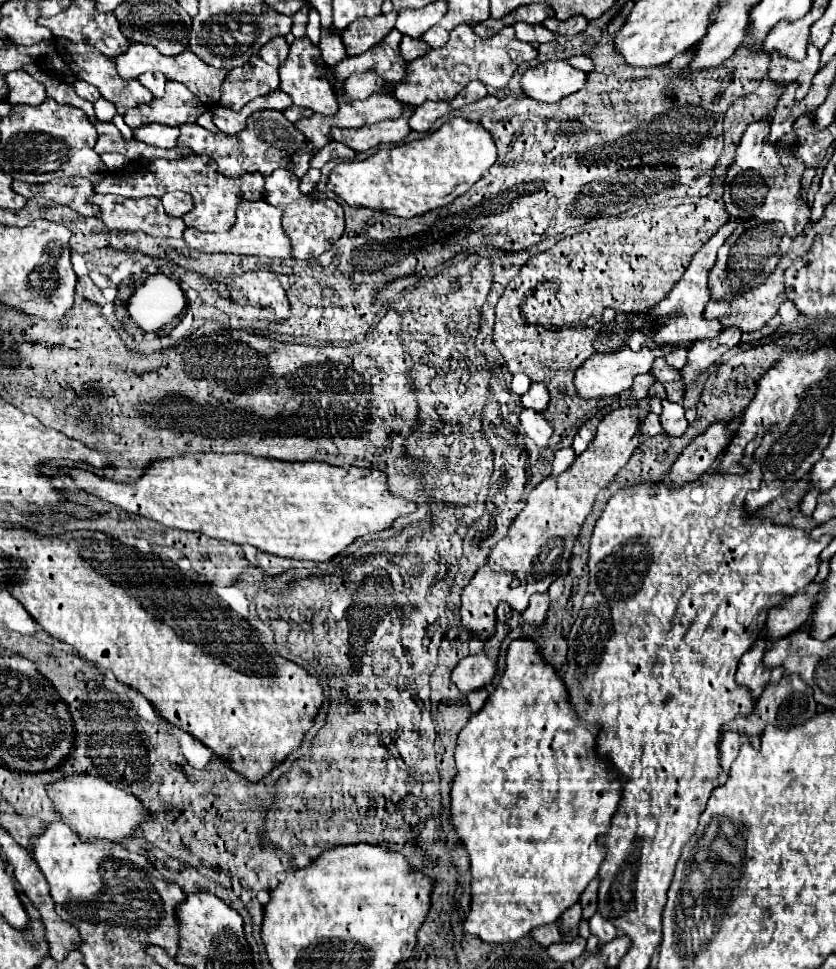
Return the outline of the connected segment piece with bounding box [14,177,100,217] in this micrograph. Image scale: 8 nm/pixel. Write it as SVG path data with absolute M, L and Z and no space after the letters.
M82 177L56 179L50 183L42 183L42 185L28 185L28 183L14 181L14 189L26 199L36 197L36 195L48 197L56 203L62 203L62 205L78 211L84 217L94 217L100 213L100 207L96 207L94 203L88 201L94 195L94 185Z

